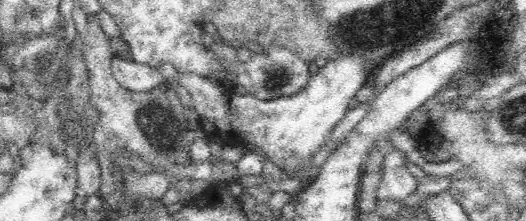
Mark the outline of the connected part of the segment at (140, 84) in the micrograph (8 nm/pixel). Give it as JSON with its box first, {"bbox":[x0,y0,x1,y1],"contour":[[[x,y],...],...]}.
{"bbox":[110,55,165,92],"contour":[[[118,55],[112,58],[110,68],[114,79],[120,83],[120,86],[132,92],[148,92],[165,82],[158,69],[138,64]]]}

